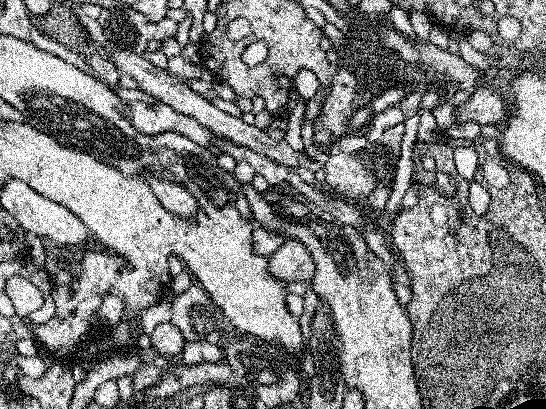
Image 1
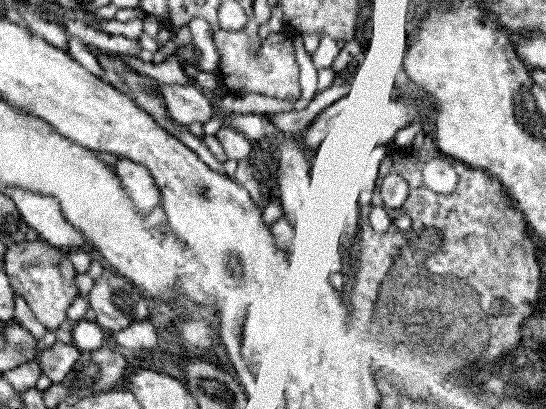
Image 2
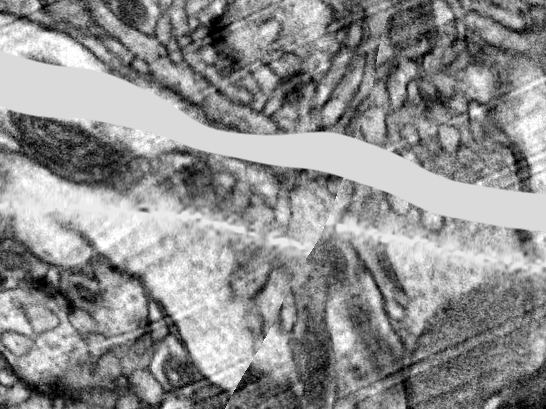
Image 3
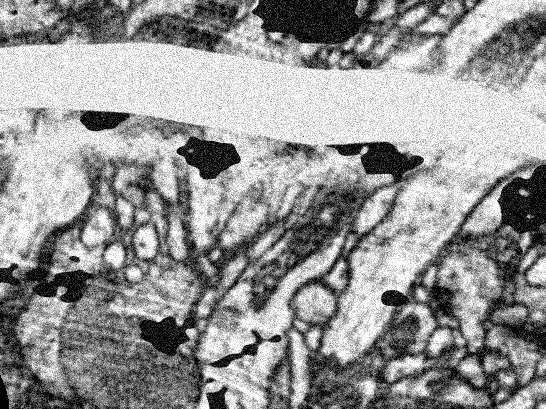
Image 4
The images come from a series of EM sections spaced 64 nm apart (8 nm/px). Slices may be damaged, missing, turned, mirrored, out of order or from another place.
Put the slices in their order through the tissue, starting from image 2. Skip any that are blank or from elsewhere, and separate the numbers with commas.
2, 4, 1, 3

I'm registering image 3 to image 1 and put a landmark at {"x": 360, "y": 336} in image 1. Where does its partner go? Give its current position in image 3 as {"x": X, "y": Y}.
{"x": 350, "y": 350}

